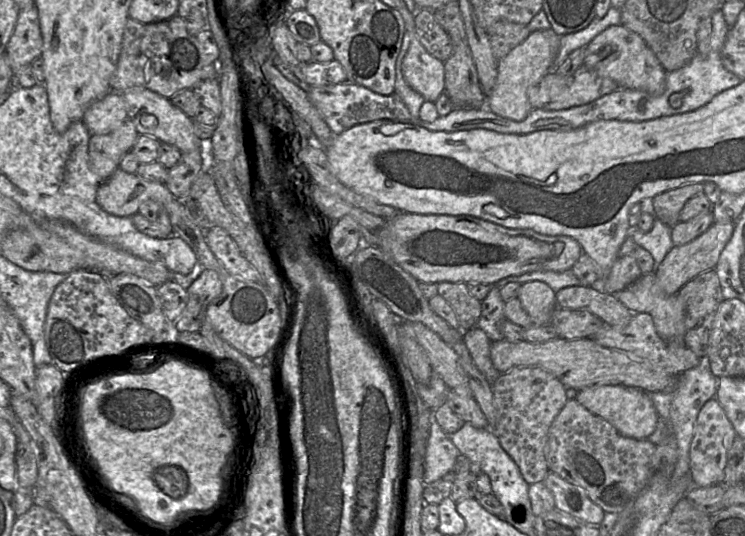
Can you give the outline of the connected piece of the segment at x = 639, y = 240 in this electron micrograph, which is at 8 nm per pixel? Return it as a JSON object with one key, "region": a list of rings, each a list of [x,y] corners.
{"region":[[[655,219],[653,227],[648,232],[632,229],[630,236],[624,241],[619,250],[619,256],[633,254],[636,246],[647,250],[653,257],[656,264],[660,264],[667,253],[674,247],[671,239],[671,228]]]}

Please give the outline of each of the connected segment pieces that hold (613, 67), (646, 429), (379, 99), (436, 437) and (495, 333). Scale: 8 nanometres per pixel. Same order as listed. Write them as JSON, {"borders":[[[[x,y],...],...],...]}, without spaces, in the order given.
{"borders":[[[[622,24],[610,26],[589,42],[584,65],[612,79],[619,88],[644,91],[650,96],[659,96],[665,90],[666,70],[645,41]]],[[[594,385],[578,391],[575,400],[594,415],[610,423],[621,435],[647,439],[658,423],[658,413],[648,393],[650,392],[622,385]]],[[[343,82],[333,85],[312,86],[309,89],[309,95],[334,135],[339,135],[355,125],[379,119],[411,122],[411,114],[408,108],[396,93],[381,95],[362,85]]],[[[432,413],[424,456],[424,485],[430,484],[453,471],[456,458],[459,454],[458,449],[442,430]]],[[[492,286],[489,294],[481,301],[481,315],[476,327],[483,330],[491,342],[504,340],[504,335],[501,329],[501,323],[504,317],[505,301],[501,298],[500,289]]]]}

